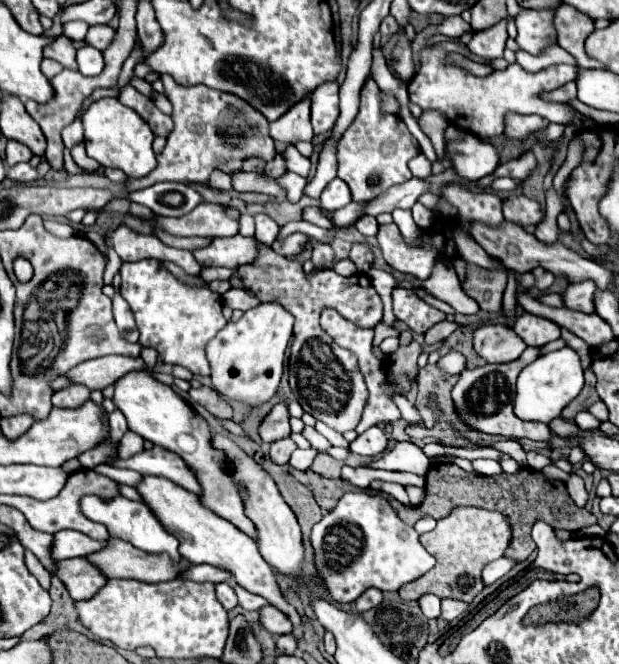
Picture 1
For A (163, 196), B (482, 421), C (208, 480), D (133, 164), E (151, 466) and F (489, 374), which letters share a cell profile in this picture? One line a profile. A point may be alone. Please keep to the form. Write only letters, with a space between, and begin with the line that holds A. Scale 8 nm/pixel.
A
B F
C
D
E

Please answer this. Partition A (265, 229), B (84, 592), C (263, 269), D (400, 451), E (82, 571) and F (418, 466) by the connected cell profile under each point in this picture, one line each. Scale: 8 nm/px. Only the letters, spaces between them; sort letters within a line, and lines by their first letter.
A
B E
C
D F

